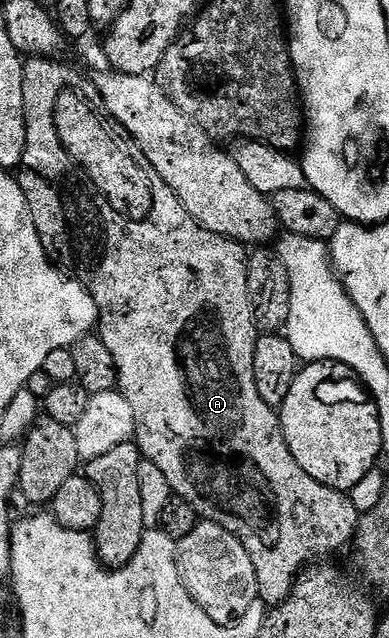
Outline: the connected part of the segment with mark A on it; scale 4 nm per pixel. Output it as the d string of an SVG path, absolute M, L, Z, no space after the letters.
M31 57L23 64L25 157L18 168L17 178L25 193L25 201L29 205L33 225L41 237L41 245L47 250L47 254L52 260L72 259L75 262L76 272L74 271L74 274L79 282L87 288L87 292L97 305L99 310L97 334L101 341L105 341L105 345L109 348L109 353L117 365L117 377L119 378L117 390L125 397L125 401L129 401L129 409L133 409L133 417L136 422L133 439L139 445L142 458L148 463L157 465L157 469L161 469L161 473L165 473L165 481L169 481L172 492L189 505L193 505L193 509L206 522L216 523L229 529L229 533L233 533L233 537L237 537L237 541L241 541L241 545L245 545L245 553L249 553L249 561L253 561L253 569L257 569L259 598L267 604L268 608L276 607L277 604L285 601L285 597L289 597L297 576L308 564L312 561L326 560L323 559L326 555L337 554L346 543L348 546L354 540L360 514L353 507L350 494L321 485L321 481L309 477L309 473L305 473L305 469L301 469L301 465L297 465L283 436L283 424L279 421L276 408L265 405L265 401L261 401L261 393L257 393L257 381L253 377L253 353L255 352L257 328L247 284L249 255L244 244L235 239L221 237L217 233L209 233L209 229L205 229L197 221L193 221L193 217L189 217L185 205L181 205L177 193L173 193L173 189L169 189L169 185L165 185L165 181L158 178L153 183L153 194L149 199L151 212L148 213L147 219L118 215L111 208L111 204L99 194L99 190L91 186L90 182L84 181L82 178L79 178L80 180L67 179L70 177L71 171L73 172L73 164L67 158L67 150L61 145L55 132L55 106L59 92L63 90L65 83L64 80L55 79L55 75L59 75L63 71L62 65L55 62L59 61L52 61L47 57Z

